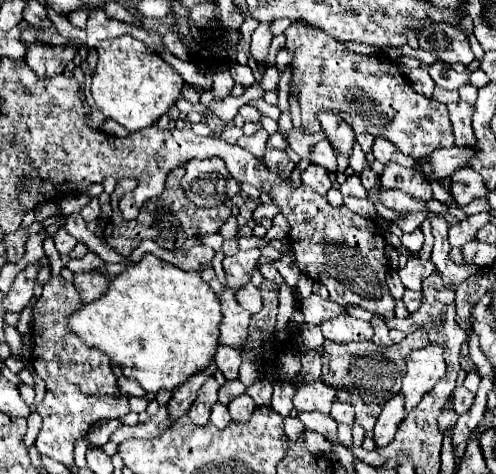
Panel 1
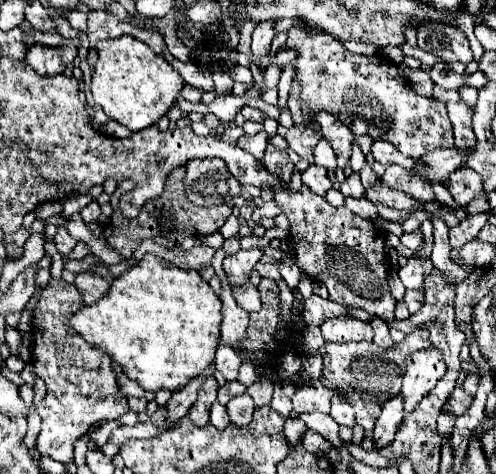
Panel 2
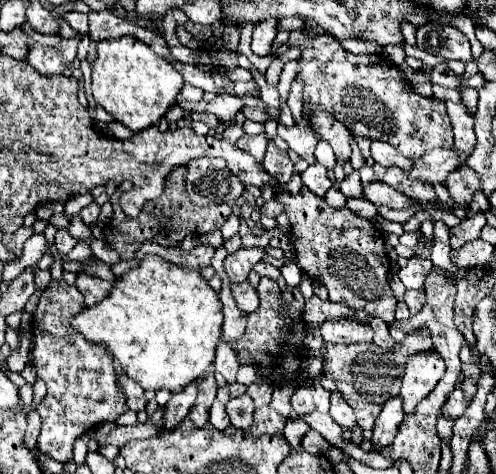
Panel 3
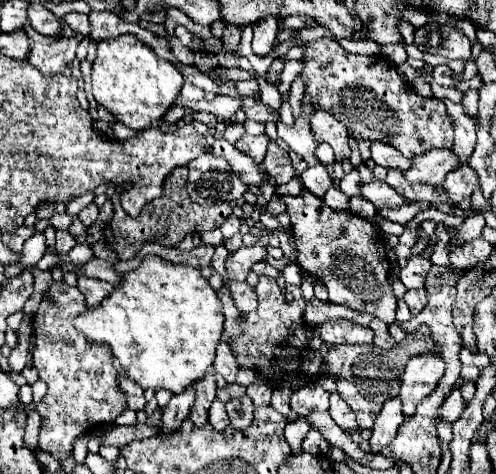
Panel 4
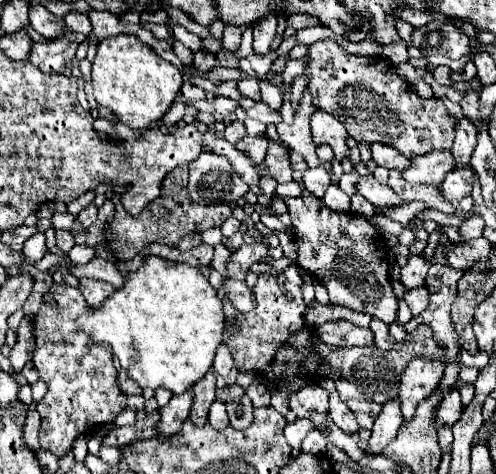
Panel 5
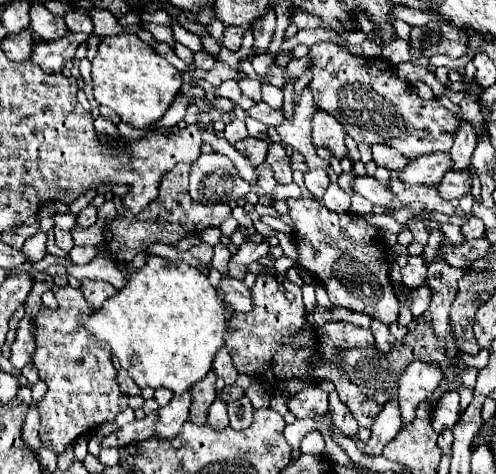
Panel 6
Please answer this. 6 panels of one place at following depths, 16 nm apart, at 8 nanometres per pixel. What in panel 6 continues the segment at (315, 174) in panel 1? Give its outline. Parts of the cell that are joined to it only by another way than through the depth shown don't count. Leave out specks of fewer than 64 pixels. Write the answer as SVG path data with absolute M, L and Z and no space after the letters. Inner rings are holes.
M308 170L304 172L304 180L306 180L306 186L308 186L308 192L320 200L330 184L330 178L326 174L326 170Z

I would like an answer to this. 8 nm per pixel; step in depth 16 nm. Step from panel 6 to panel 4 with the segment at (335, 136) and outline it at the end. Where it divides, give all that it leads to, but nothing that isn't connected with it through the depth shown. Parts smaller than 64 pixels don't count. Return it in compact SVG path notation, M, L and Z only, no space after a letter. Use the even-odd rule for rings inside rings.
M316 110L316 114L312 114L312 134L314 140L326 142L332 146L336 160L346 160L350 158L350 146L348 146L348 130L342 122L338 122L332 114L324 112L324 110Z

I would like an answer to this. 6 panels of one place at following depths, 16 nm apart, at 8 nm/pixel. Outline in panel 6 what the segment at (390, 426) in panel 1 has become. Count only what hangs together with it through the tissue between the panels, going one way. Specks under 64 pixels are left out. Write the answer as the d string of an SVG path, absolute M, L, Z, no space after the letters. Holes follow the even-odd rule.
M396 400L386 402L370 428L372 436L370 436L368 444L364 446L364 454L366 456L380 456L384 446L398 434L400 428L402 428L402 420L400 420L398 402Z

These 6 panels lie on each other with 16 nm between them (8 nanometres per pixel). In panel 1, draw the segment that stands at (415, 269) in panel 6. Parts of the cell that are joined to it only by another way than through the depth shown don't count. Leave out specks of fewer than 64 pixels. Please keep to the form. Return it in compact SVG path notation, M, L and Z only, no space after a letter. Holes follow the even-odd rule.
M418 256L408 258L408 264L398 270L402 284L408 290L422 290L422 280L434 272L434 262Z

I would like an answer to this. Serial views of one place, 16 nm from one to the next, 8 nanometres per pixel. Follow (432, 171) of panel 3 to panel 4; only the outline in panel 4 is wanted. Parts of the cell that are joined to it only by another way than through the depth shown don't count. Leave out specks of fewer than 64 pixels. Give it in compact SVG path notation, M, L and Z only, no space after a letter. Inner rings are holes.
M434 150L426 152L424 156L418 156L412 160L412 166L404 172L408 182L422 182L440 186L444 182L444 176L456 168L456 156L452 150Z

